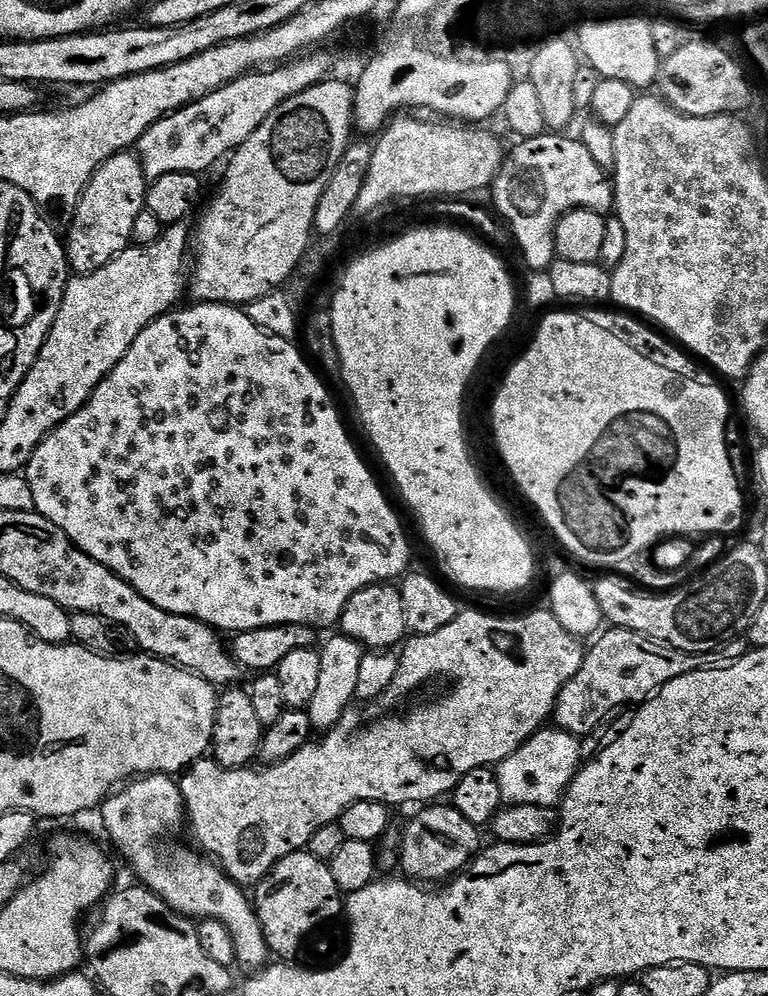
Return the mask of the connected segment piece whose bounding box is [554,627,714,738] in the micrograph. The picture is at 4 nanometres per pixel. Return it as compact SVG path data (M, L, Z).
M609 627L607 631L595 637L596 645L585 651L578 674L574 674L558 694L554 724L571 736L587 738L615 708L623 704L639 706L674 682L674 678L682 678L682 674L697 672L713 663L711 652L683 652L669 648L667 644L659 644L657 640L628 628Z

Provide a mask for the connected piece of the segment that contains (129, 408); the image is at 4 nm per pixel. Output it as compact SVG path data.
M196 302L191 306L193 308L180 306L171 312L165 312L150 326L146 326L146 330L142 330L142 334L138 334L138 338L134 338L134 342L130 346L130 350L126 350L122 362L118 362L118 366L114 366L114 370L110 370L107 378L92 391L92 397L74 415L66 418L66 422L59 424L37 446L26 469L30 494L34 494L34 511L40 516L46 517L50 522L54 522L54 526L58 526L58 530L62 530L66 534L66 538L75 548L81 548L86 555L94 558L94 562L106 566L114 574L121 576L127 584L134 586L134 590L138 590L138 594L142 594L142 598L146 598L146 602L154 602L154 606L158 606L158 610L166 610L170 614L186 614L186 618L198 618L224 634L235 634L255 628L269 628L279 624L301 624L317 630L328 628L331 624L332 627L339 625L340 616L346 610L346 602L354 594L358 594L358 590L368 588L371 584L399 581L409 571L408 563L412 560L412 548L408 545L408 536L404 533L404 528L400 525L400 520L396 517L391 502L384 497L384 492L380 489L375 474L368 469L367 462L360 457L359 450L352 445L352 440L348 437L343 422L340 421L340 412L336 409L336 404L332 401L327 386L316 377L317 369L309 363L305 353L301 349L300 353L295 348L297 345L293 341L272 336L269 332L263 332L261 328L254 326L254 322L250 322L247 311L243 307L230 304L205 304L203 302Z

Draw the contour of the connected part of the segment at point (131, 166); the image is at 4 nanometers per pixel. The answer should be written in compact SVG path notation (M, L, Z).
M128 150L115 152L92 175L92 181L88 183L78 202L72 223L66 229L68 267L73 273L102 270L102 266L106 266L129 248L134 234L134 221L138 219L138 214L146 211L144 199L148 186L149 181L140 165L139 155Z

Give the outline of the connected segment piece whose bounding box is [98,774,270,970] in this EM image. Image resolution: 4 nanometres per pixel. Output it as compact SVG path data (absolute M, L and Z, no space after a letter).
M153 774L125 783L100 805L98 815L109 838L120 847L125 862L136 871L140 879L137 881L143 887L164 899L173 912L179 912L193 921L222 922L222 926L226 926L234 938L236 964L239 967L260 970L269 963L266 934L258 922L249 893L247 896L244 893L247 891L235 884L217 861L205 858L199 851L191 852L180 844L172 844L169 848L160 844L186 824L184 799L180 785L173 777Z

